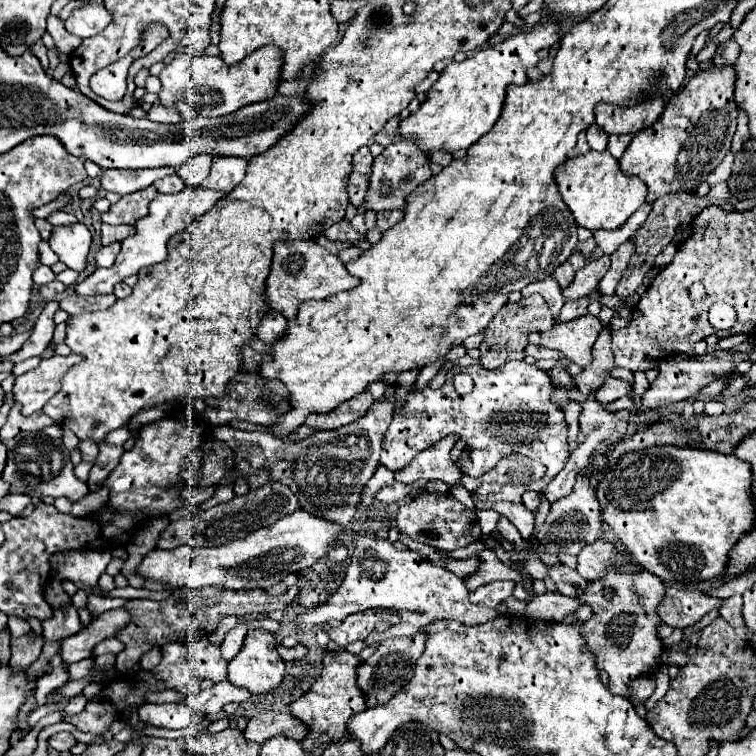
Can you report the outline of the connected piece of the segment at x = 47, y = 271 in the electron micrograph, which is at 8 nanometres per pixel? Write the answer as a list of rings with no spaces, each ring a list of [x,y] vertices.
[[[43,264],[33,272],[33,282],[35,282],[37,286],[43,286],[43,284],[47,284],[47,282],[51,282],[51,280],[55,280],[55,274],[53,274],[51,268],[47,268],[47,266],[43,266]]]

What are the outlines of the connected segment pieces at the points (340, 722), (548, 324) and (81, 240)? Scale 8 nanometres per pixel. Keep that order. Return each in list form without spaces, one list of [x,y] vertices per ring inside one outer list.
[[[341,650],[337,654],[323,652],[321,662],[323,662],[321,676],[313,682],[311,690],[305,692],[299,700],[295,700],[289,706],[293,716],[297,716],[299,720],[303,720],[309,726],[309,736],[301,742],[303,750],[309,750],[309,742],[313,748],[321,746],[319,744],[321,734],[329,734],[329,736],[333,736],[333,740],[343,740],[347,736],[347,728],[349,728],[347,722],[349,722],[351,714],[363,712],[367,708],[365,706],[365,694],[357,686],[357,666],[361,664],[361,658]]]
[[[535,294],[529,298],[522,298],[518,304],[515,304],[515,302],[507,304],[507,308],[503,308],[503,312],[497,312],[493,316],[491,324],[483,330],[485,338],[479,344],[481,366],[487,368],[487,370],[495,370],[505,362],[523,360],[525,358],[525,346],[529,344],[529,340],[527,340],[529,334],[531,332],[545,332],[552,327],[553,316],[541,295]]]
[[[73,224],[73,226],[57,226],[51,240],[49,240],[53,252],[59,256],[67,268],[83,272],[87,266],[87,254],[91,248],[91,232],[85,224]]]

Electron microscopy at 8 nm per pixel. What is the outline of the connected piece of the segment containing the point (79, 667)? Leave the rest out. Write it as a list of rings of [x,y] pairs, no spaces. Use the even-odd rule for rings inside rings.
[[[81,660],[81,662],[75,662],[75,664],[69,666],[69,678],[79,680],[79,678],[87,676],[91,670],[93,670],[93,660]]]

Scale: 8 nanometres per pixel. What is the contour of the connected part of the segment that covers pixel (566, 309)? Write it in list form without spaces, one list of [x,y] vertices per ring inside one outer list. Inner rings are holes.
[[[579,298],[579,300],[567,300],[561,308],[561,312],[557,314],[555,322],[569,322],[573,318],[579,318],[579,316],[585,316],[587,314],[587,298]]]

